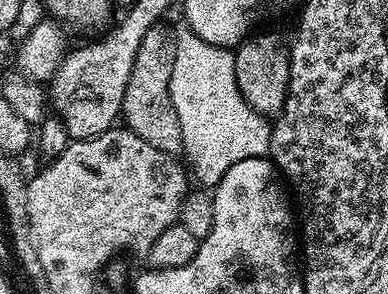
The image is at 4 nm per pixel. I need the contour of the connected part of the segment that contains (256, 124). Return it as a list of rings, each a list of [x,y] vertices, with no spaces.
[[[186,26],[176,32],[176,53],[174,54],[174,70],[170,74],[169,98],[174,102],[174,110],[178,114],[180,127],[180,146],[183,155],[188,155],[187,163],[196,167],[196,176],[201,185],[215,186],[220,179],[234,166],[234,162],[242,162],[242,158],[267,157],[272,130],[269,121],[255,112],[244,101],[238,90],[238,82],[234,74],[236,61],[233,49],[214,46],[210,42],[202,42]]]

